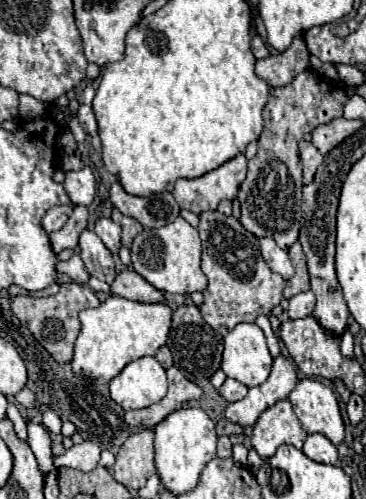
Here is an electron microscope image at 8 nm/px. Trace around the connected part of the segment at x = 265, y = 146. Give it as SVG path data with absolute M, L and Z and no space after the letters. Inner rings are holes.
M312 70L300 72L284 88L270 90L270 100L262 112L264 130L258 140L258 154L256 154L256 158L252 158L248 162L248 174L246 174L244 182L240 184L240 192L238 192L238 200L240 200L240 208L242 208L240 222L256 238L274 238L282 250L288 250L298 240L298 228L300 228L300 220L302 220L302 210L300 210L302 166L300 166L300 158L298 158L298 142L308 132L312 132L316 126L328 124L334 118L340 118L346 100L348 100L348 96L342 92L340 86L334 86L334 84L326 82L324 78L318 78Z

